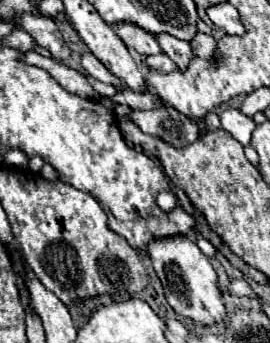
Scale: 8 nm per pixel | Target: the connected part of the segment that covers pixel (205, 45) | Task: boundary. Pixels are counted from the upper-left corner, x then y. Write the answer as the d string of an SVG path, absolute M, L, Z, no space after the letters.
M198 33L192 41L190 41L192 49L194 49L194 55L196 57L202 57L202 59L214 59L216 53L218 53L218 47L216 47L216 39L212 35L204 35L204 33Z

